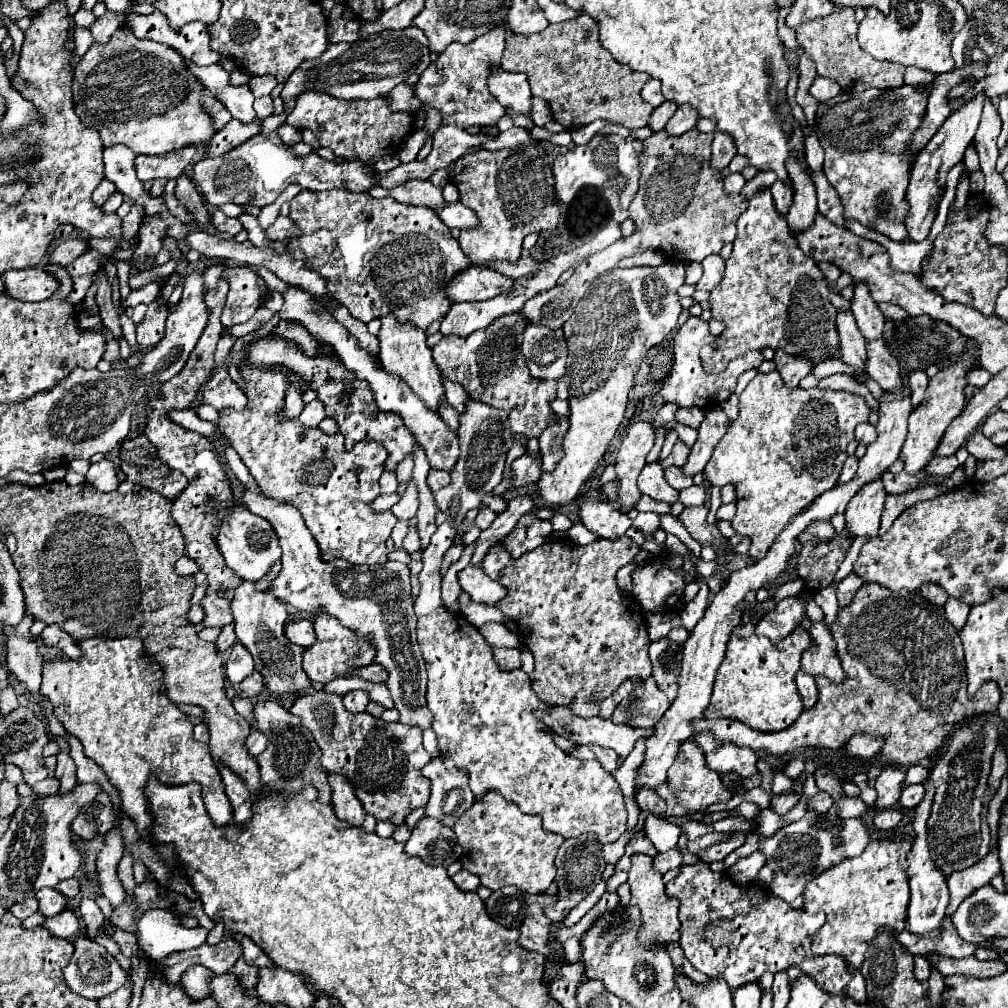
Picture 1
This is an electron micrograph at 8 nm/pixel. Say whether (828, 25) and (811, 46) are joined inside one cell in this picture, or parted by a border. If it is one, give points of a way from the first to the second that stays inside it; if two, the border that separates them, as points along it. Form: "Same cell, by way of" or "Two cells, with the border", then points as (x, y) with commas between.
Same cell, by way of (821, 36)

